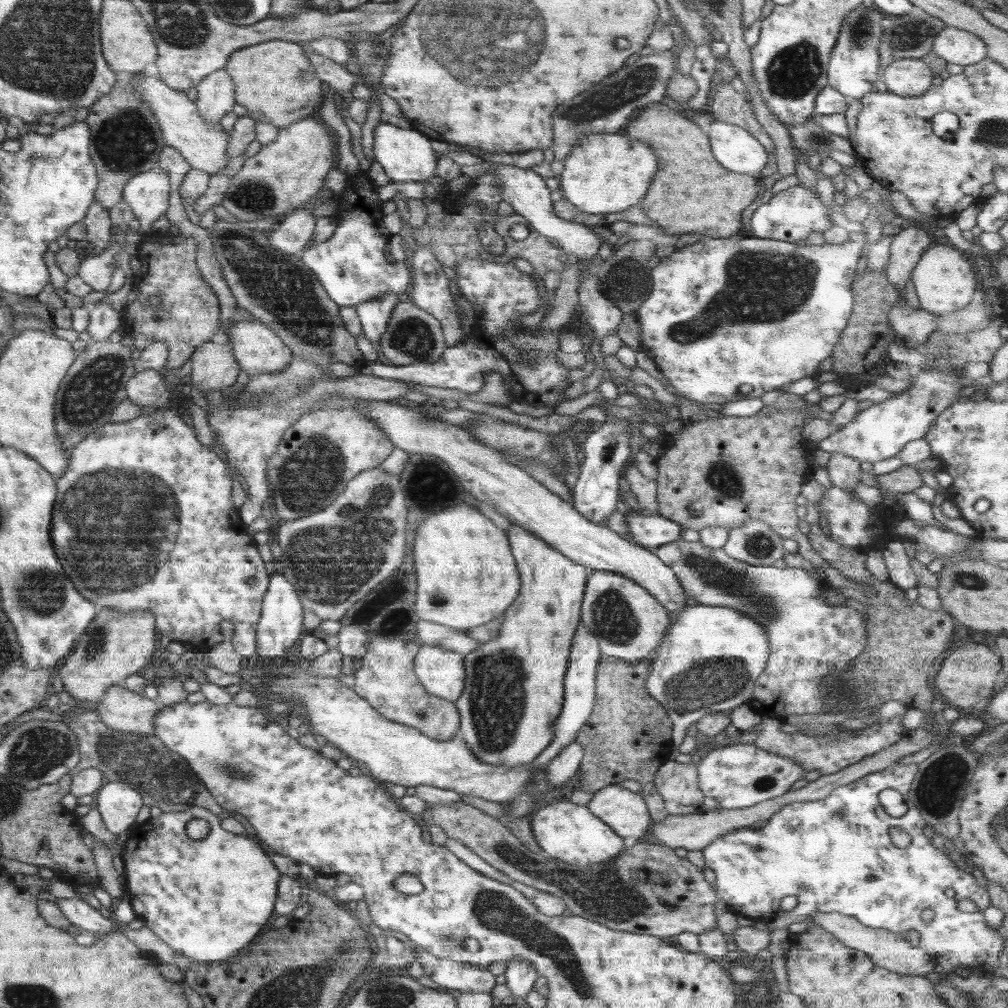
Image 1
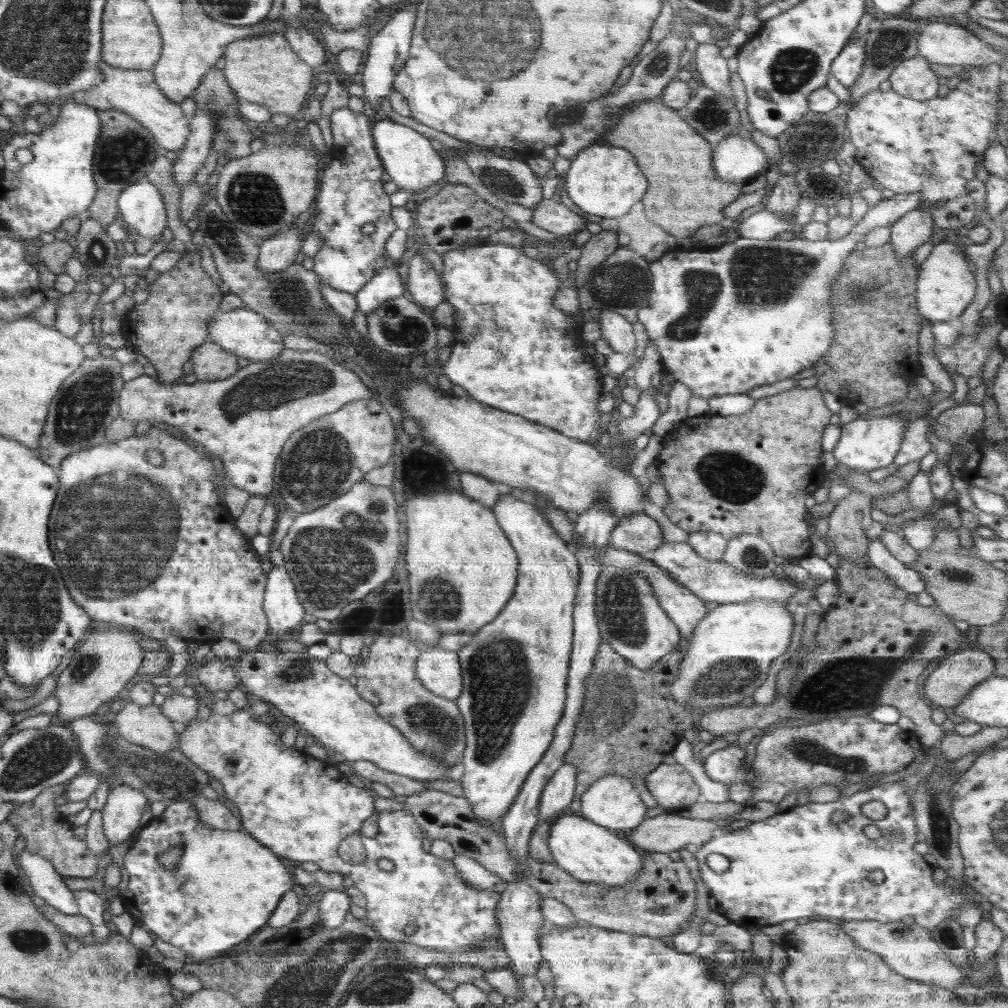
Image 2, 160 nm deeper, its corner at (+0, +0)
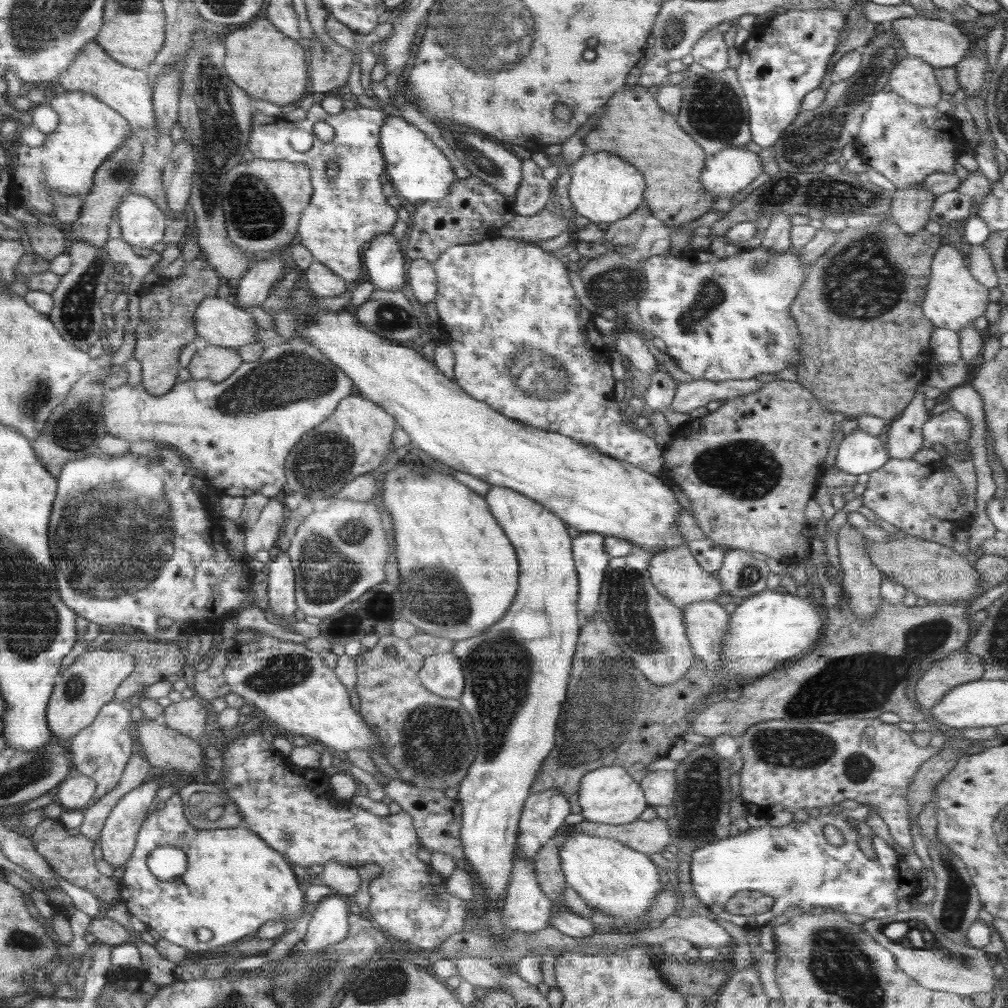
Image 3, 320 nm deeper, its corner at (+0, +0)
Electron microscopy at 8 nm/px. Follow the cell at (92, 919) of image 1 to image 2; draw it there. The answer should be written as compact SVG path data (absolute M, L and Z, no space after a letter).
M20 845L15 859L21 875L32 887L33 894L64 914L76 915L79 910L73 895L55 866L39 854L28 852Z

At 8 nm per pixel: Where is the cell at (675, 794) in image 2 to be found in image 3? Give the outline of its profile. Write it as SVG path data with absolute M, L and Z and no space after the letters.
M649 771L639 786L649 805L671 806L678 792L673 771Z

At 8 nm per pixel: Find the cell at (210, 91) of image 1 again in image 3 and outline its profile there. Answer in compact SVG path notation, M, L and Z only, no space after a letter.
M181 139L163 168L163 185L169 210L174 218L183 214L191 195L192 177L196 171L196 151Z

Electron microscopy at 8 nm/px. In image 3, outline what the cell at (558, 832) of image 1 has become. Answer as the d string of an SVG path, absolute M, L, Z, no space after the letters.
M573 832L569 840L559 847L559 855L561 869L569 887L573 888L590 908L599 909L599 912L609 914L613 918L621 918L625 922L635 922L643 918L655 901L658 891L661 890L660 875L658 875L656 864L652 863L646 853L630 848L617 840Z

